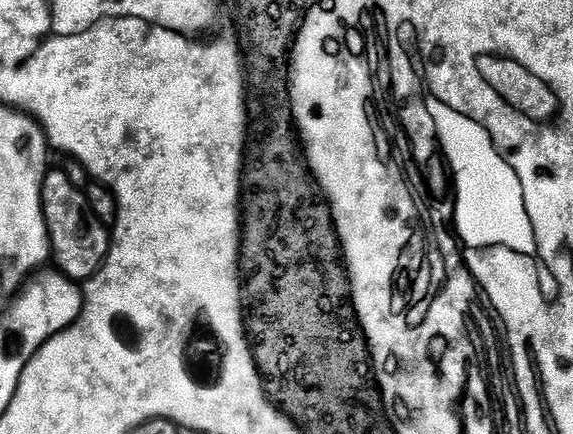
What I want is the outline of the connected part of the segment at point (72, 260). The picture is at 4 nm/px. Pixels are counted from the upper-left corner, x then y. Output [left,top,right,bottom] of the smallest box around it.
[41,170,111,282]

